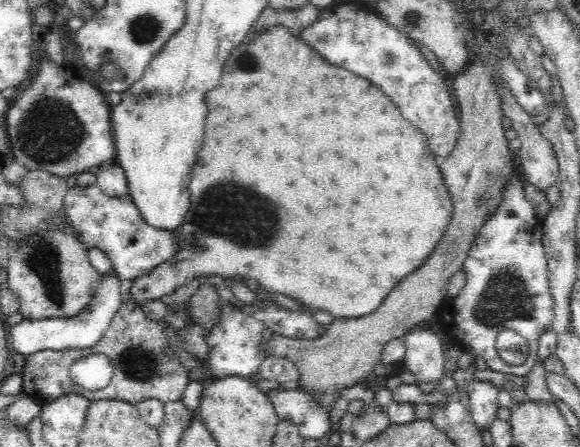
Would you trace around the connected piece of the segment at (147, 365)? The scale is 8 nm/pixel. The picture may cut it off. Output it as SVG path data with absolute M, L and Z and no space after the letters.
M124 303L120 307L120 311L114 315L110 327L106 329L106 333L102 335L102 339L92 347L94 353L104 353L110 357L112 365L114 365L114 379L106 389L100 391L88 391L78 387L76 383L70 381L70 367L80 361L86 351L82 349L64 349L64 351L38 351L26 357L26 365L22 371L22 379L24 379L24 393L28 393L28 397L32 397L38 405L46 405L62 395L74 393L74 395L82 395L86 399L100 401L100 399L118 399L118 401L126 401L132 405L138 405L146 399L158 399L162 403L174 403L180 401L182 393L192 385L188 381L188 373L184 367L184 361L172 359L168 357L162 349L168 345L168 339L162 333L164 329L150 321L144 313L144 309L140 305Z

